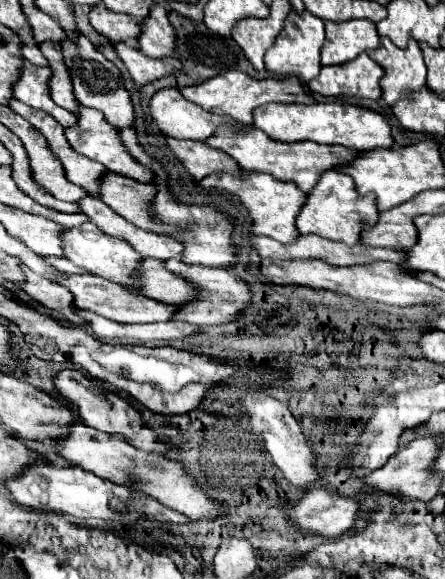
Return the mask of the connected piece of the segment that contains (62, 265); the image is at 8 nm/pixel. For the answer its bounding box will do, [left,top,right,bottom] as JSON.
[44,257,86,275]

